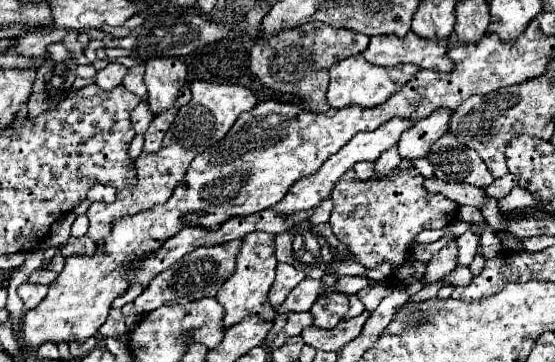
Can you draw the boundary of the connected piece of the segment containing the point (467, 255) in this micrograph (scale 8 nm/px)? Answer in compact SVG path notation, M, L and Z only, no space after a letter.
M465 231L459 237L459 261L457 261L457 265L469 265L477 253L477 245L479 245L479 237L473 231Z

